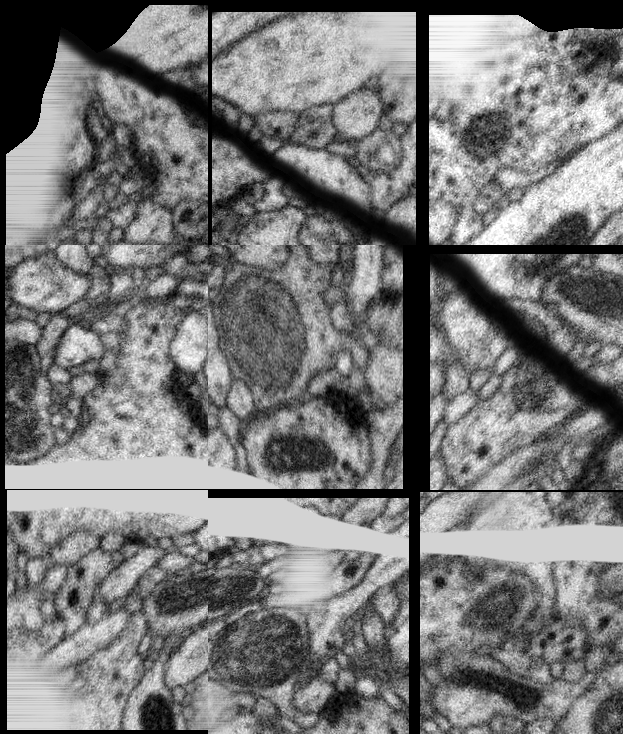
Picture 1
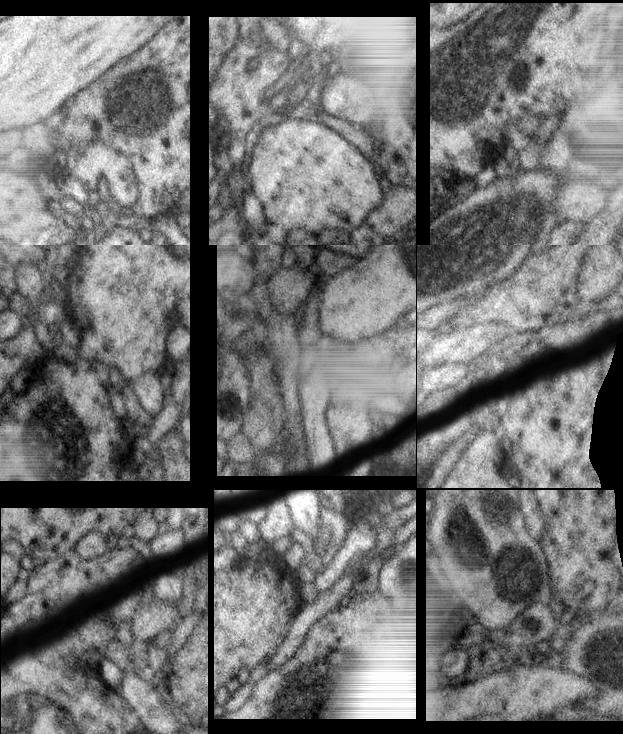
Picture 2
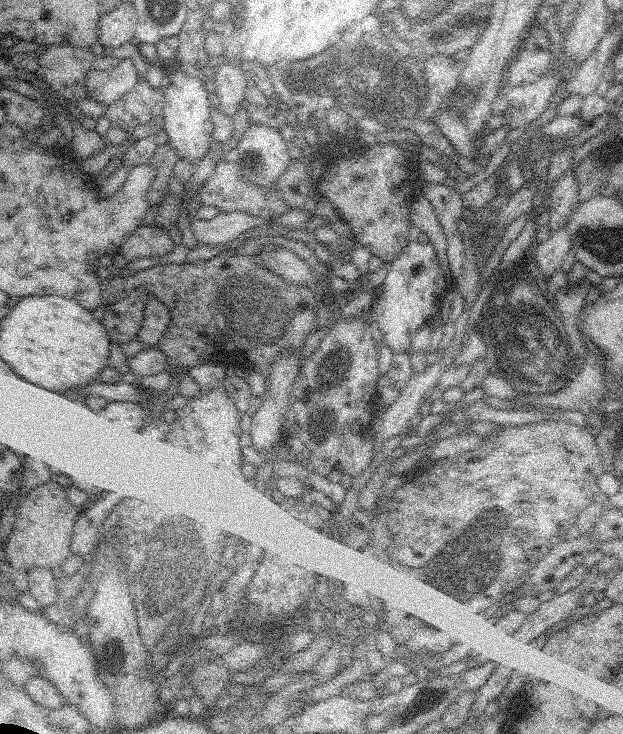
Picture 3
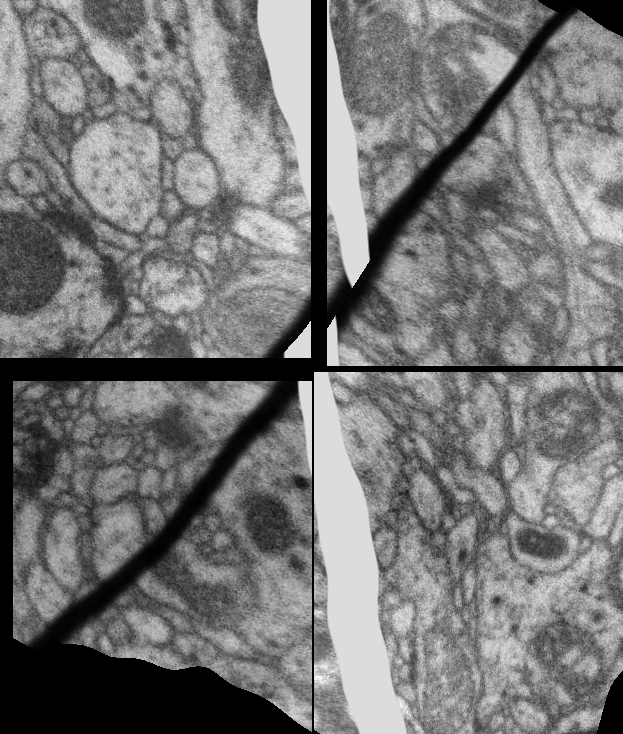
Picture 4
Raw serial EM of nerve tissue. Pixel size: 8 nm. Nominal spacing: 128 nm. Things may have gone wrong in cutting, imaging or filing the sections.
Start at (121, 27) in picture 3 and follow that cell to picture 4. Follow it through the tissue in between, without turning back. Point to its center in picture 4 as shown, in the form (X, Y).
(49, 599)

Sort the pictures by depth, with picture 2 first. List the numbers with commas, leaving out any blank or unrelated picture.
2, 4, 1, 3

